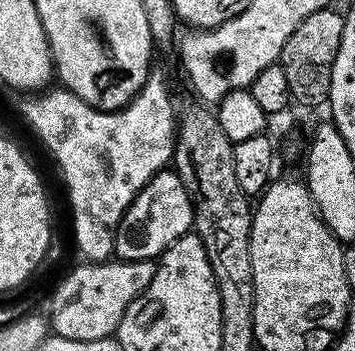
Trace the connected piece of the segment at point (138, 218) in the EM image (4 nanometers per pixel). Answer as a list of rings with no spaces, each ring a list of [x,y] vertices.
[[[170,167],[161,169],[132,199],[114,231],[113,256],[120,261],[154,261],[176,239],[194,228],[194,203],[180,175]]]

